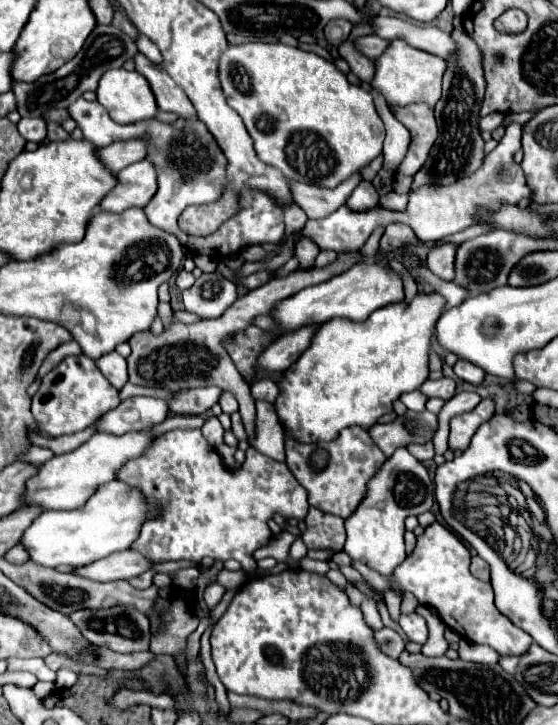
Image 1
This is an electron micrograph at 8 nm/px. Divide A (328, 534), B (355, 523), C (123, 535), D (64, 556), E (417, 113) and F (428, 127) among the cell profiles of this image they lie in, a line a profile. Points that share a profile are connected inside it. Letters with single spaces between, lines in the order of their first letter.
A
B
C D
E F

